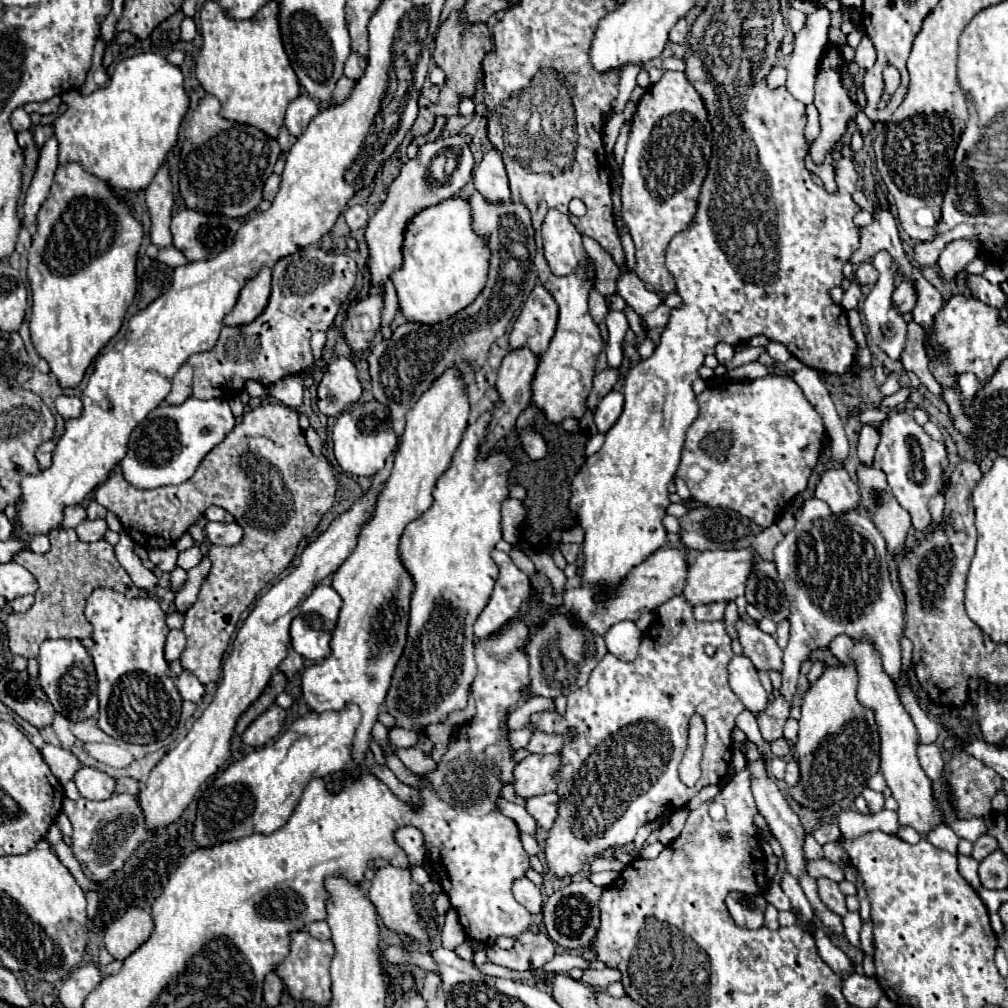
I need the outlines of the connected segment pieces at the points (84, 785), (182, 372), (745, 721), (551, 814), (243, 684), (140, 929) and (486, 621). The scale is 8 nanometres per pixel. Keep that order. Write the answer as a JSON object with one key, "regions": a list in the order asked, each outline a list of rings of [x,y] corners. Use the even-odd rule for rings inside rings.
{"regions":[[[[80,768],[74,776],[80,794],[88,800],[108,800],[114,794],[116,780],[98,768]]],[[[182,364],[180,370],[176,372],[174,380],[172,380],[172,390],[170,394],[166,396],[166,402],[168,404],[182,404],[190,394],[192,394],[192,366],[190,364]]],[[[744,710],[738,718],[736,718],[736,726],[746,734],[746,738],[750,740],[750,742],[754,742],[756,746],[758,746],[758,750],[760,750],[760,754],[762,754],[762,760],[768,764],[768,754],[766,754],[766,750],[764,750],[764,744],[762,744],[762,736],[760,736],[760,730],[758,730],[758,722],[756,722],[756,718],[754,718],[754,714],[750,714],[748,710]]],[[[550,792],[550,794],[542,794],[542,796],[534,796],[528,798],[526,810],[536,818],[538,826],[544,830],[550,830],[550,826],[554,824],[554,818],[558,814],[558,794]]],[[[394,454],[386,458],[384,470],[376,472],[372,476],[372,486],[338,518],[334,518],[326,532],[322,532],[318,538],[314,538],[304,552],[300,554],[300,564],[290,572],[286,578],[282,578],[278,584],[274,584],[254,606],[254,610],[248,614],[244,624],[240,626],[232,652],[222,668],[222,682],[218,686],[218,692],[210,706],[202,712],[202,716],[194,722],[192,730],[186,734],[186,738],[170,750],[160,764],[150,772],[146,786],[140,790],[140,808],[146,816],[146,826],[150,830],[162,830],[164,826],[170,826],[176,822],[182,814],[182,810],[194,800],[194,794],[198,788],[212,776],[228,758],[230,758],[230,744],[234,736],[234,728],[238,718],[250,708],[250,704],[262,694],[266,688],[272,670],[278,668],[278,664],[286,658],[286,650],[290,644],[290,622],[296,618],[300,604],[312,594],[312,590],[330,574],[342,566],[342,562],[352,554],[358,534],[362,526],[370,520],[376,498],[390,476],[394,464]]],[[[130,908],[120,920],[108,926],[104,934],[104,946],[116,960],[126,960],[150,938],[152,930],[152,916],[142,908]]],[[[494,550],[492,558],[500,570],[500,576],[490,602],[474,622],[476,638],[486,638],[500,630],[518,614],[520,604],[530,596],[530,578],[512,562],[512,558],[500,550]]]]}

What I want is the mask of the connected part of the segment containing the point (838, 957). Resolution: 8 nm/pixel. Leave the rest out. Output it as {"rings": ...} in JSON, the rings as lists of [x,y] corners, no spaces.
{"rings":[[[816,928],[816,930],[814,930],[814,940],[816,940],[818,954],[822,956],[822,960],[824,960],[838,976],[842,976],[842,974],[854,974],[854,964],[852,964],[852,960],[850,960],[840,948],[836,948],[836,946],[830,942],[830,938],[826,936],[824,930]]]}

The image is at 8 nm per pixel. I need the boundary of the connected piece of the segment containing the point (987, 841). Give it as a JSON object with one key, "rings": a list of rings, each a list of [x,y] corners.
{"rings":[[[984,834],[984,836],[980,836],[980,838],[974,842],[974,852],[972,852],[972,856],[974,856],[978,862],[982,862],[982,860],[984,860],[988,854],[992,854],[994,850],[998,850],[996,838],[990,836],[990,834]]]}

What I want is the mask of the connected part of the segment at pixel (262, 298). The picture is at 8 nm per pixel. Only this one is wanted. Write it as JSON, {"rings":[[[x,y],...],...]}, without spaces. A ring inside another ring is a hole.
{"rings":[[[262,268],[240,292],[240,298],[234,306],[234,310],[224,318],[226,326],[244,326],[254,322],[258,314],[266,308],[266,302],[270,298],[270,280],[272,280],[272,270]]]}

